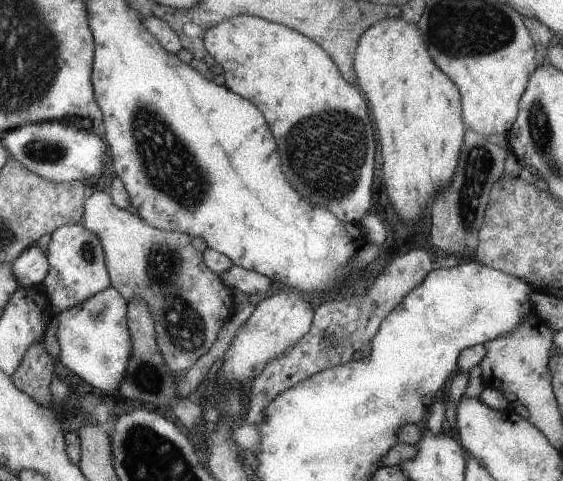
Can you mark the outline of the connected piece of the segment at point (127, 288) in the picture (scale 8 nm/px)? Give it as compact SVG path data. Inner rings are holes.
M106 192L88 193L81 224L87 231L93 231L102 243L110 286L122 295L126 303L137 298L147 305L155 329L155 341L169 371L172 374L187 371L197 361L197 357L203 355L215 341L219 327L233 313L232 289L227 289L218 274L209 271L201 261L201 253L197 253L195 257L195 249L191 247L185 233L151 227L151 224L145 223L137 214L119 208Z

